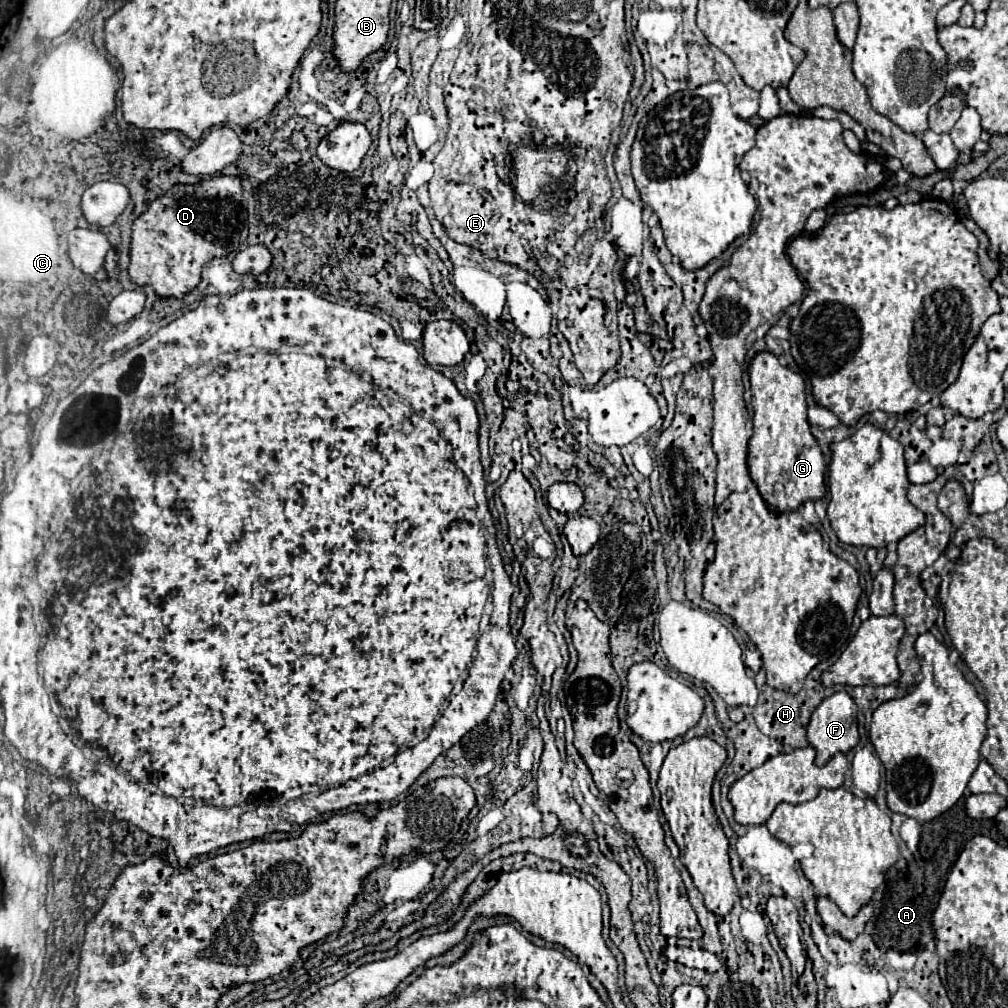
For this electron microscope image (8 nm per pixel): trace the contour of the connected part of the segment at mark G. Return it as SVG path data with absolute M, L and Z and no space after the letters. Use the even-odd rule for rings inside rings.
M761 352L749 366L753 436L749 438L747 466L761 498L775 514L797 510L807 500L825 496L825 460L807 422L805 382L797 372L781 366L779 360Z

